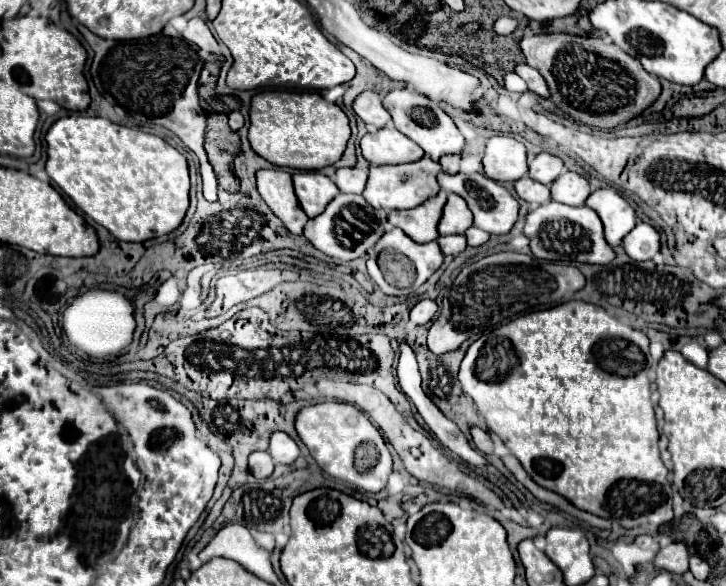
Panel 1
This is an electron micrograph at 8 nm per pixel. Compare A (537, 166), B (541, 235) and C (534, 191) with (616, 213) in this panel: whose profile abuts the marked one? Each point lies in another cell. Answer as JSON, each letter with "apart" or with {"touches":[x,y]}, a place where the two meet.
{"A":"apart","B":{"touches":[602,224]},"C":"apart"}

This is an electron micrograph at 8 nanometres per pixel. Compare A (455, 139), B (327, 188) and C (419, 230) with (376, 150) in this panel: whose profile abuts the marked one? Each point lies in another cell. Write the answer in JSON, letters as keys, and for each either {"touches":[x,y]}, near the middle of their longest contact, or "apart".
{"A":{"touches":[409,138]},"B":"apart","C":"apart"}

